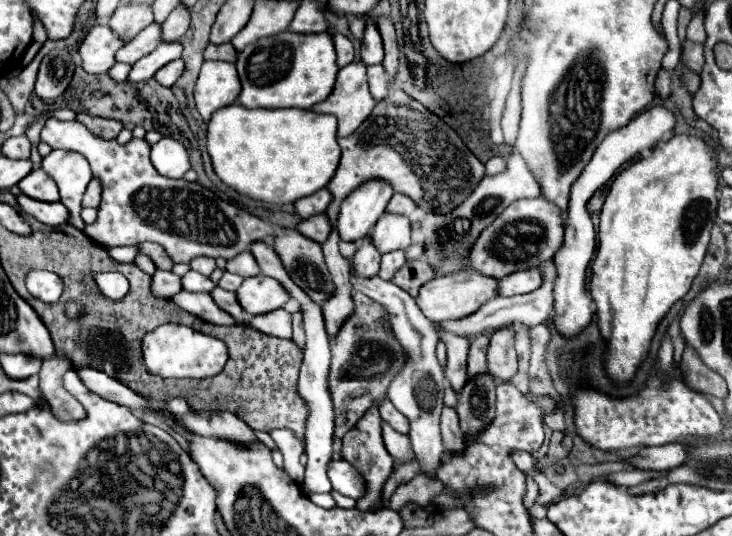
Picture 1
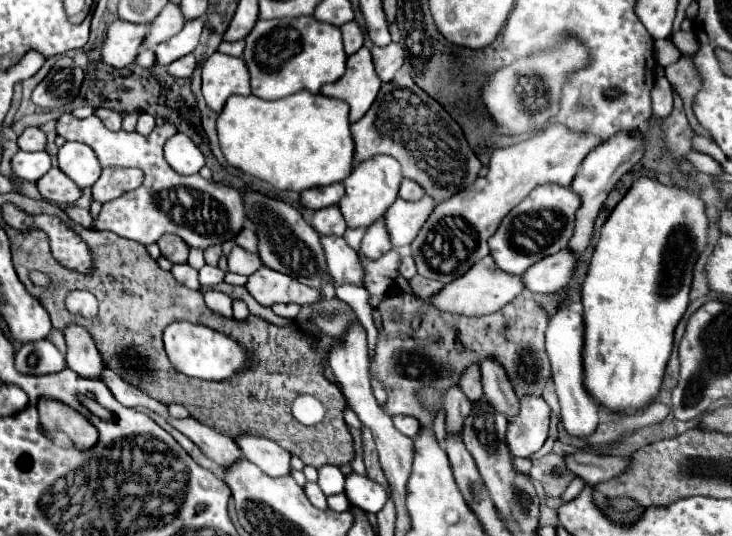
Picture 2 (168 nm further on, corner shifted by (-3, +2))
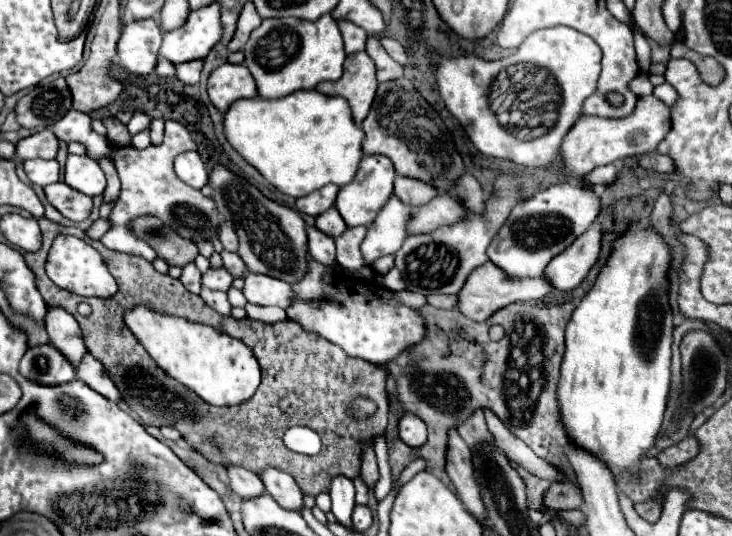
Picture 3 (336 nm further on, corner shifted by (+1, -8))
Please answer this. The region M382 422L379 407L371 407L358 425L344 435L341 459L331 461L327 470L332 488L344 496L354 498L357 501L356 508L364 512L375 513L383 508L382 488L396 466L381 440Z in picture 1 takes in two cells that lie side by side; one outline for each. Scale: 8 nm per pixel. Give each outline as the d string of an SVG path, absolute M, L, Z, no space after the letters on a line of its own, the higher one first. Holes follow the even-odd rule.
M373 406L361 419L353 430L344 435L343 448L341 448L341 459L347 460L360 472L364 481L367 481L367 495L357 500L356 508L364 512L375 513L383 508L382 488L395 470L392 456L388 455L384 442L381 440L381 425L383 420L379 415L379 407Z
M347 460L331 461L327 474L336 492L356 501L367 495L367 481L364 481L360 472Z

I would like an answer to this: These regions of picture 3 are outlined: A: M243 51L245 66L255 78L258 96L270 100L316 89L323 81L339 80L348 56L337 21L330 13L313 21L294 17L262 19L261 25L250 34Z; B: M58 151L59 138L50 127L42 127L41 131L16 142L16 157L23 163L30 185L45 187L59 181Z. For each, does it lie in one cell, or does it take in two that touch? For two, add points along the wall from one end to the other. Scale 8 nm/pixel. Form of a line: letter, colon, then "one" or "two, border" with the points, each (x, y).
A: one
B: two, border (55, 159), (30, 158), (21, 162)

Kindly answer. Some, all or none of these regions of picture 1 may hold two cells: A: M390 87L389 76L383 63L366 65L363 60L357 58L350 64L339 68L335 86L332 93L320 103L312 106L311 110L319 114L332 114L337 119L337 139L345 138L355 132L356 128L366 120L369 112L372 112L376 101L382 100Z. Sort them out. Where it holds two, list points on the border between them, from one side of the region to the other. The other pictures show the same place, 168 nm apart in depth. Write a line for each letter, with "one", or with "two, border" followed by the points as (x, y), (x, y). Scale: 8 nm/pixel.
A: two, border (367, 65), (366, 77), (369, 92), (377, 100)

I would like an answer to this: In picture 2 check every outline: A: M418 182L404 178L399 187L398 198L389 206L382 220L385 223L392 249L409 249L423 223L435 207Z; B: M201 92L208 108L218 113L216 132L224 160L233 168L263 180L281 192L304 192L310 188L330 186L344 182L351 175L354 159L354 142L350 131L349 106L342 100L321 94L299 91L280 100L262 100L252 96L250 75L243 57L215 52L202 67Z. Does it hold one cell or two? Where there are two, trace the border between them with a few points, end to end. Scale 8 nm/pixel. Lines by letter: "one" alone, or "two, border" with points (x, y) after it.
A: two, border (425, 196), (416, 201), (408, 201), (398, 197)
B: two, border (251, 95), (232, 95), (222, 106), (219, 113)

